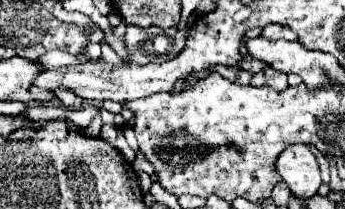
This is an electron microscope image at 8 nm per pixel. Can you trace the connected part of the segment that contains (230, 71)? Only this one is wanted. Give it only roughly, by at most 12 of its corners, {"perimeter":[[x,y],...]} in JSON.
{"perimeter":[[215,65],[211,72],[219,72],[223,78],[235,84],[249,84],[253,72]]}

